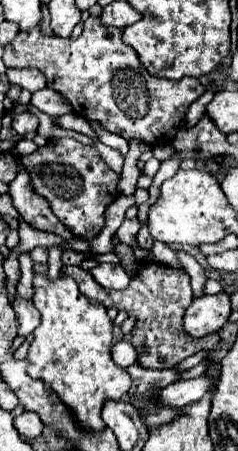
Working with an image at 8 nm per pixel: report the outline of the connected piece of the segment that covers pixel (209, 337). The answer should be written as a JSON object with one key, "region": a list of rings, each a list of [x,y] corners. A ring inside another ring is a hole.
{"region":[[[140,262],[136,276],[130,280],[128,288],[124,290],[104,290],[100,284],[94,282],[92,274],[88,270],[82,270],[80,266],[64,266],[64,274],[70,274],[78,286],[80,292],[86,294],[88,298],[112,306],[116,310],[126,310],[130,318],[136,320],[136,326],[132,330],[130,344],[138,352],[138,364],[142,368],[174,368],[178,362],[184,358],[196,354],[196,352],[214,352],[216,346],[220,344],[220,334],[206,334],[204,338],[192,338],[190,334],[184,332],[182,328],[182,318],[184,310],[192,302],[192,290],[190,290],[190,278],[184,270],[158,264],[158,262]]]}

